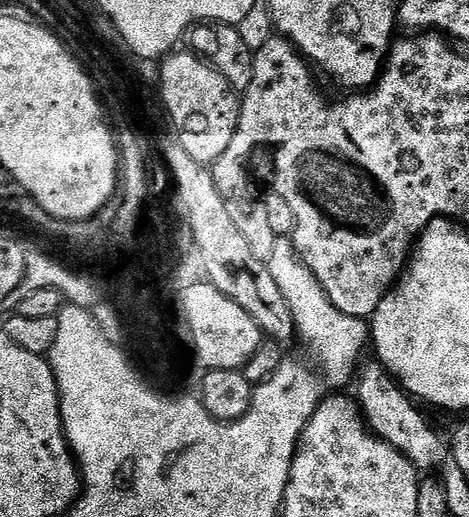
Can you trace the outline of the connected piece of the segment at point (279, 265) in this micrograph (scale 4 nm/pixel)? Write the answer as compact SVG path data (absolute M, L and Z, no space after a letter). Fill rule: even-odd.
M276 238L274 250L266 258L266 263L271 277L274 282L278 282L278 290L290 308L297 339L302 340L303 346L316 359L321 374L329 376L336 384L344 384L348 379L351 381L357 375L358 365L361 363L360 351L364 347L367 349L370 344L369 325L363 319L342 314L342 310L333 306L312 271L300 263L289 239Z

